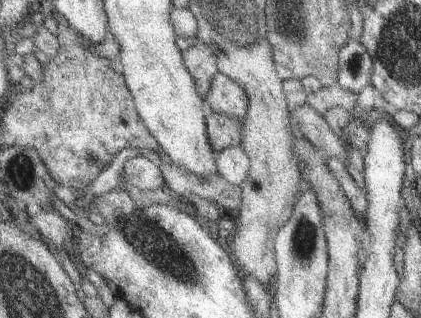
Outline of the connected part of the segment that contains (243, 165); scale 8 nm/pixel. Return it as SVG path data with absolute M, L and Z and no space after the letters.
M239 146L225 148L218 156L218 173L227 181L242 184L251 171L251 160L247 152Z

